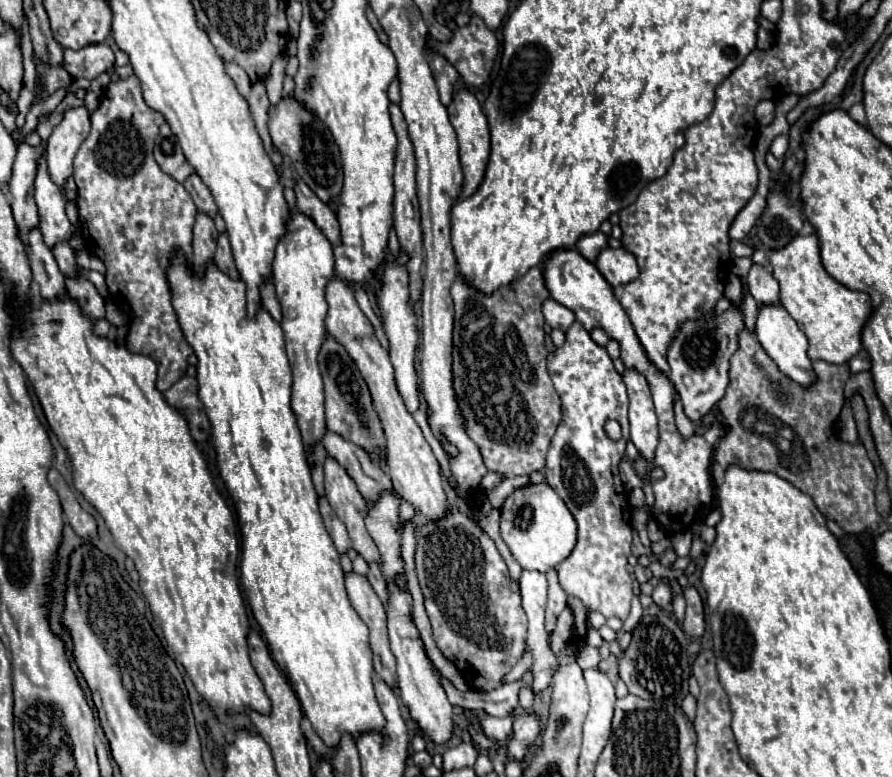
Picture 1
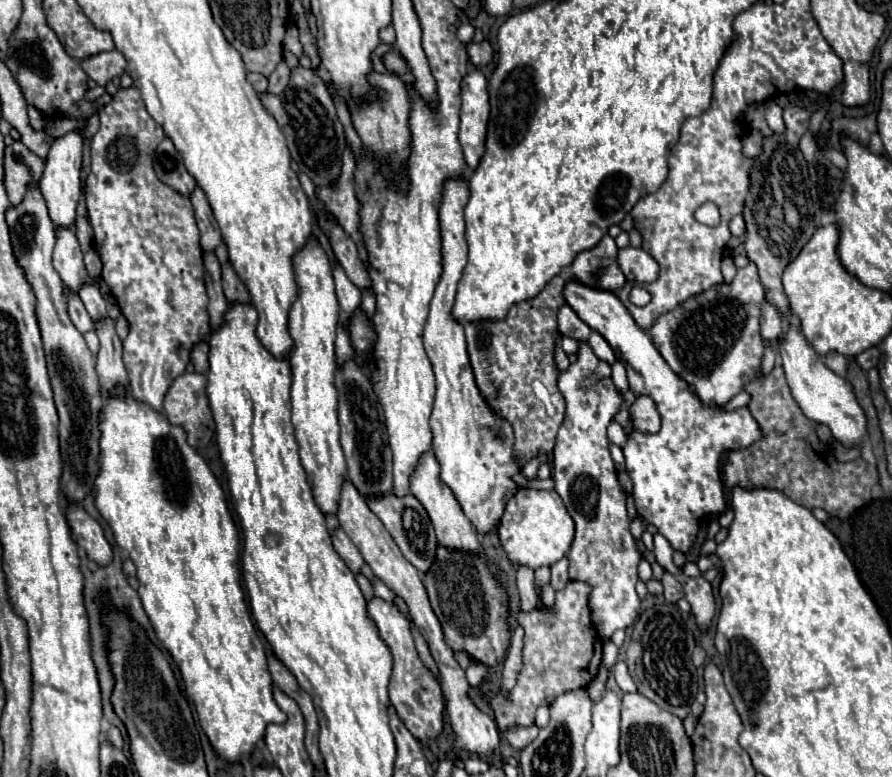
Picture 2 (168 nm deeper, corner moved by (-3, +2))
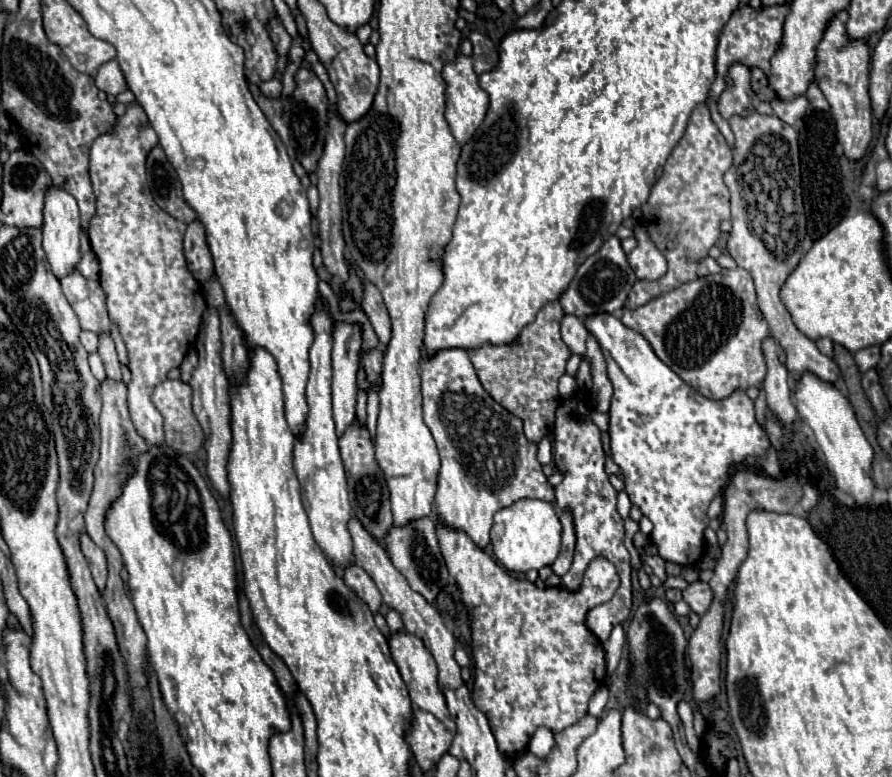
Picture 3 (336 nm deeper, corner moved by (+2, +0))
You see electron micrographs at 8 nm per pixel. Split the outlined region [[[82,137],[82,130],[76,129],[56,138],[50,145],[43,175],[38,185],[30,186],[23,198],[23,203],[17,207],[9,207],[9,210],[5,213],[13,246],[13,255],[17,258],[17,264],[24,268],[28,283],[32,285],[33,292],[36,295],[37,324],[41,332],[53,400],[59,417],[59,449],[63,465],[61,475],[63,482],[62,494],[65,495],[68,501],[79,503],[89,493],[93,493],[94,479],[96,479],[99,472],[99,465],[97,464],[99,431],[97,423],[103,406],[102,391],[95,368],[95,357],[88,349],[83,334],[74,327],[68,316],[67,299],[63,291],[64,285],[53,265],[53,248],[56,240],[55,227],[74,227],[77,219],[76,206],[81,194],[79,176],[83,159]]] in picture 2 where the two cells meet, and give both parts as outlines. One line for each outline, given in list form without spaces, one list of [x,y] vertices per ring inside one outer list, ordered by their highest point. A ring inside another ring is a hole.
[[[73,130],[59,138],[56,138],[45,161],[45,168],[43,175],[38,183],[40,192],[45,198],[48,213],[55,227],[74,227],[75,220],[77,219],[78,200],[80,198],[80,167],[82,166],[83,159],[83,132],[82,130]]]
[[[30,186],[23,198],[23,203],[17,207],[9,207],[9,210],[5,213],[5,219],[9,226],[13,255],[17,258],[17,264],[24,268],[28,283],[32,285],[33,292],[36,295],[37,324],[41,332],[53,400],[59,417],[59,449],[63,465],[61,475],[63,482],[62,494],[65,495],[68,501],[81,503],[89,493],[93,493],[94,479],[96,479],[99,472],[99,465],[97,464],[99,431],[97,423],[103,401],[99,377],[95,368],[95,357],[88,349],[83,334],[74,327],[68,316],[67,299],[63,291],[64,285],[53,265],[53,248],[56,240],[55,225],[52,218],[50,218],[45,198],[42,196],[39,186]]]

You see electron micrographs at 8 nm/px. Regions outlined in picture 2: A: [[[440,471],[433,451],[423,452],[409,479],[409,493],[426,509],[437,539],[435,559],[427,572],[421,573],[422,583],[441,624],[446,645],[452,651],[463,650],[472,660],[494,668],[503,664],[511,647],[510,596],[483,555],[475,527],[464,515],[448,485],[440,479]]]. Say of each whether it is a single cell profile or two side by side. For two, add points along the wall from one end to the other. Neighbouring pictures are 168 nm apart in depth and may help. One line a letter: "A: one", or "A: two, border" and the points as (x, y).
A: two, border (437, 543), (442, 543), (447, 547), (455, 549), (473, 551), (482, 555)

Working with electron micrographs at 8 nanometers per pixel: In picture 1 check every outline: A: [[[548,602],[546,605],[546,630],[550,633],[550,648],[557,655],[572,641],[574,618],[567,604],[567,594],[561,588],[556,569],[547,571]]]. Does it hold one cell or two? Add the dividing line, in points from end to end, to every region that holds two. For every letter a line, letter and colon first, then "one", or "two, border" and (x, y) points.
A: two, border (567, 606), (556, 618), (552, 633)

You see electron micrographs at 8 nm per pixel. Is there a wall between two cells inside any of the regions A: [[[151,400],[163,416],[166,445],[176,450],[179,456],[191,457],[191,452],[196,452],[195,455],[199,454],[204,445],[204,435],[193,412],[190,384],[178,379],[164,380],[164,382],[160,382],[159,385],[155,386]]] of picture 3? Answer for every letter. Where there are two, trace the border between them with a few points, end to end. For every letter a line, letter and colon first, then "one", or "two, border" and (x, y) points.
A: one

